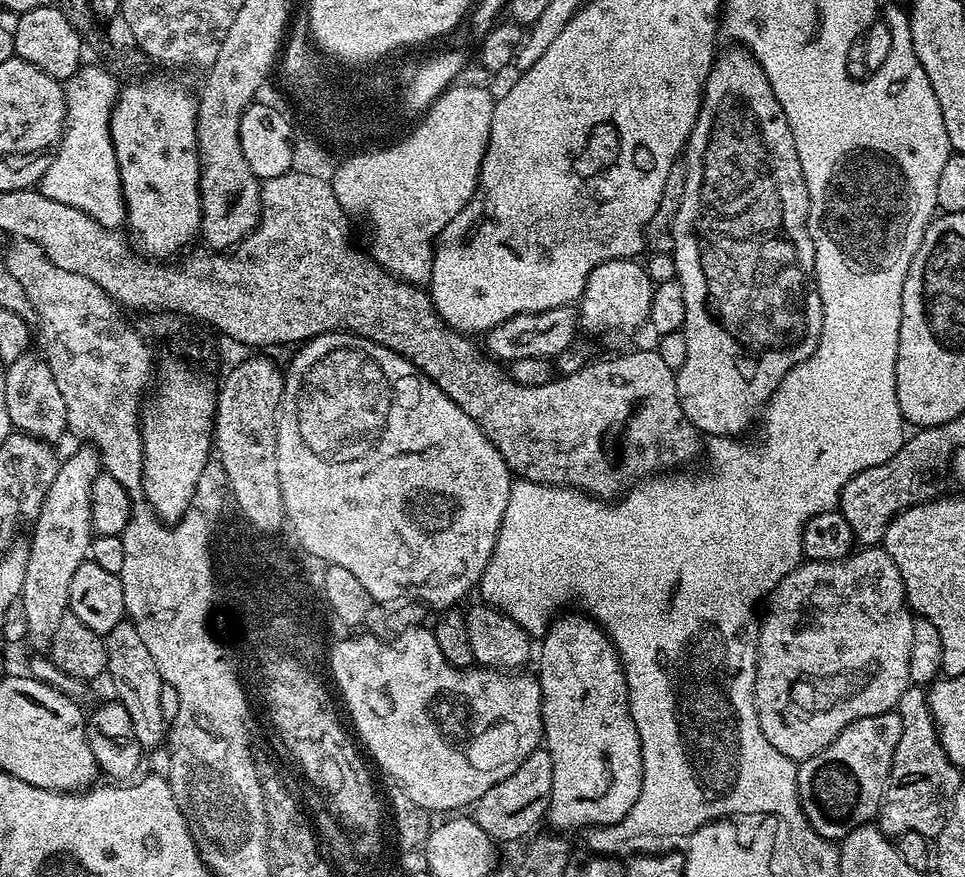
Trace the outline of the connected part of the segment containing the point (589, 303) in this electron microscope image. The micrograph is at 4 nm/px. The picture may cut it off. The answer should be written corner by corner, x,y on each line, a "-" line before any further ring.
629,258
594,266
588,275
584,295
578,301
578,324
583,331
585,328
590,335
596,336
599,332
632,332
648,324
654,280
648,277
642,265
636,263
640,262

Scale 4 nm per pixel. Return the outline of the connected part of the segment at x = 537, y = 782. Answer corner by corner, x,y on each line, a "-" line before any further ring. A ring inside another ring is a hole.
547,747
535,748
510,774
510,778
502,778
482,798
478,798
474,805
474,819
478,826
488,835
493,842
500,840
520,840
531,837
536,828
547,817
548,807
552,801
554,790
554,762
550,758
-
536,828
536,829
535,829
-
524,836
524,837
523,837

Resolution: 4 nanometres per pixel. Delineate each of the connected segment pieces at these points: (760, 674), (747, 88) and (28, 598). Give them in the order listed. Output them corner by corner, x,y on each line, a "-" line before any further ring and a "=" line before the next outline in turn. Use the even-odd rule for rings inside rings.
864,546
853,551
845,560
809,560
801,562
767,597
766,607
760,621
760,637
758,638
758,654
756,655
756,709
758,722
762,726
762,734
766,734
766,742
774,746
774,750
786,754
786,758
797,762
806,758
814,758
847,724
861,720
867,716
877,716
883,712
891,712
900,703
902,694
910,686
910,642
914,642
914,613
908,607
908,599
904,593
902,574
898,574
898,566
894,566
894,558
884,552
880,546
=
732,46
729,52
721,51
712,61
712,69
704,83
704,95
700,98
698,118
690,134
686,151
682,156
686,170
686,186
680,199
680,209
672,223
672,251
670,259
676,263
675,279
680,281
686,297
686,322
682,329
686,338
686,362
676,372
678,402
695,426
696,431
709,436
743,437
748,427
757,423
768,399
778,390
782,378
794,367
806,362
816,352
818,338
822,334
822,298
816,289
814,270
814,242
808,232
808,191
802,174
802,162
798,162
798,150
794,150
794,134
790,134
790,122
774,98
774,90
751,52
740,46
=
80,446
69,460
65,459
58,470
58,478
54,478
50,490
46,490
46,498
42,502
42,510
37,514
32,528
32,544
27,545
28,561
26,562
26,582
22,582
20,600
27,611
28,637
27,646
36,654
44,654
51,649
54,633
64,616
69,615
70,584
74,582
74,574
78,566
89,559
92,546
92,487
96,476
102,472
100,453
91,446

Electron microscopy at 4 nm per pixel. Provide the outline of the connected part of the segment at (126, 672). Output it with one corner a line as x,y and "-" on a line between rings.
125,622
108,632
104,645
108,655
107,679
112,679
116,687
115,699
126,706
126,714
130,714
130,722
134,722
134,738
138,738
141,749
145,751
163,747
169,721
162,718
162,686
165,684
160,676
158,666
154,666
154,657
146,650
146,642
142,642
142,634
138,634
135,624

